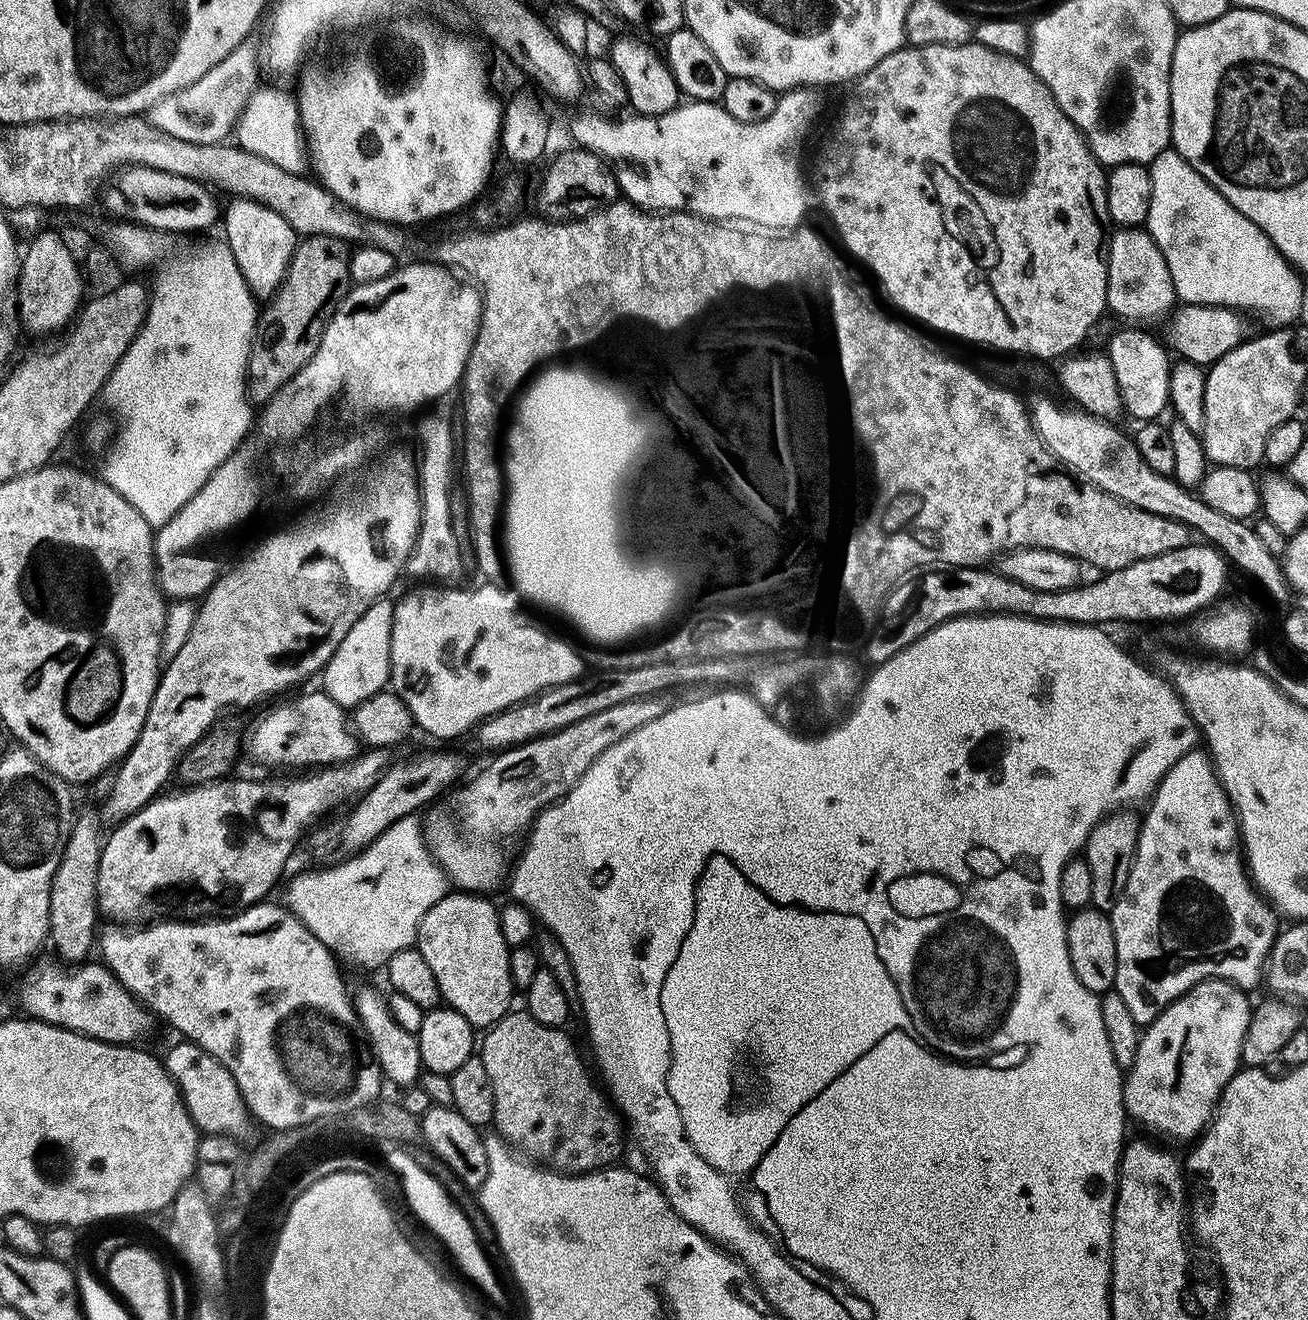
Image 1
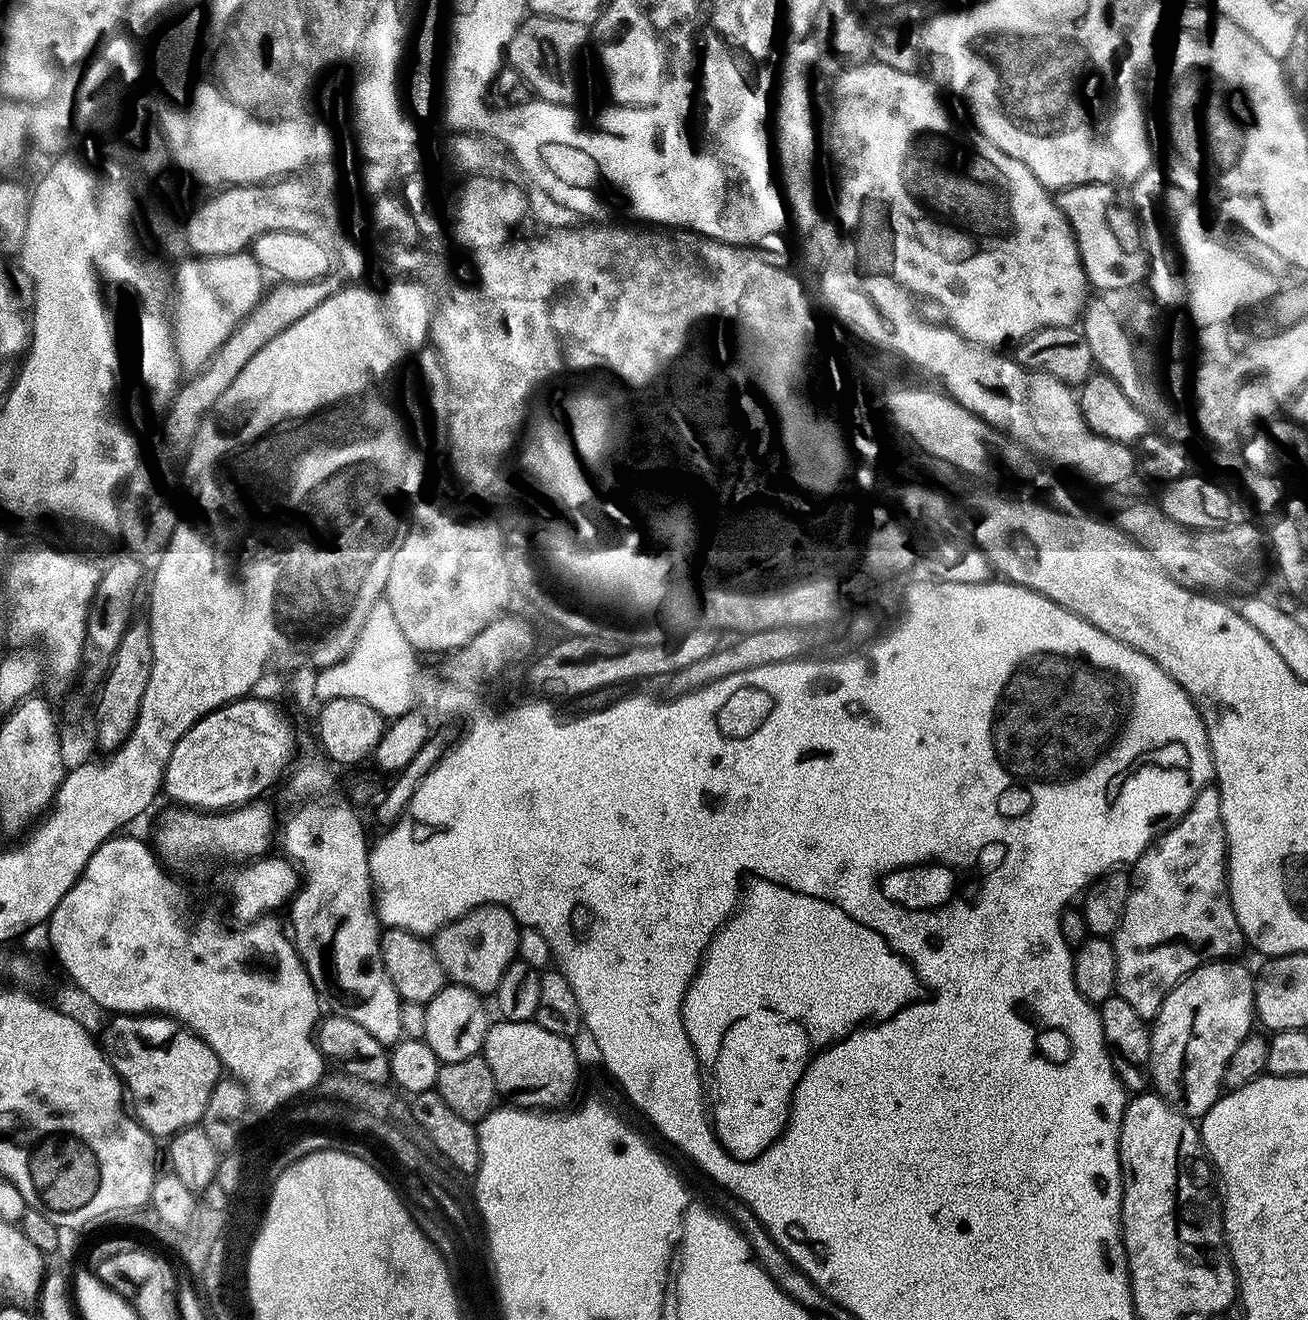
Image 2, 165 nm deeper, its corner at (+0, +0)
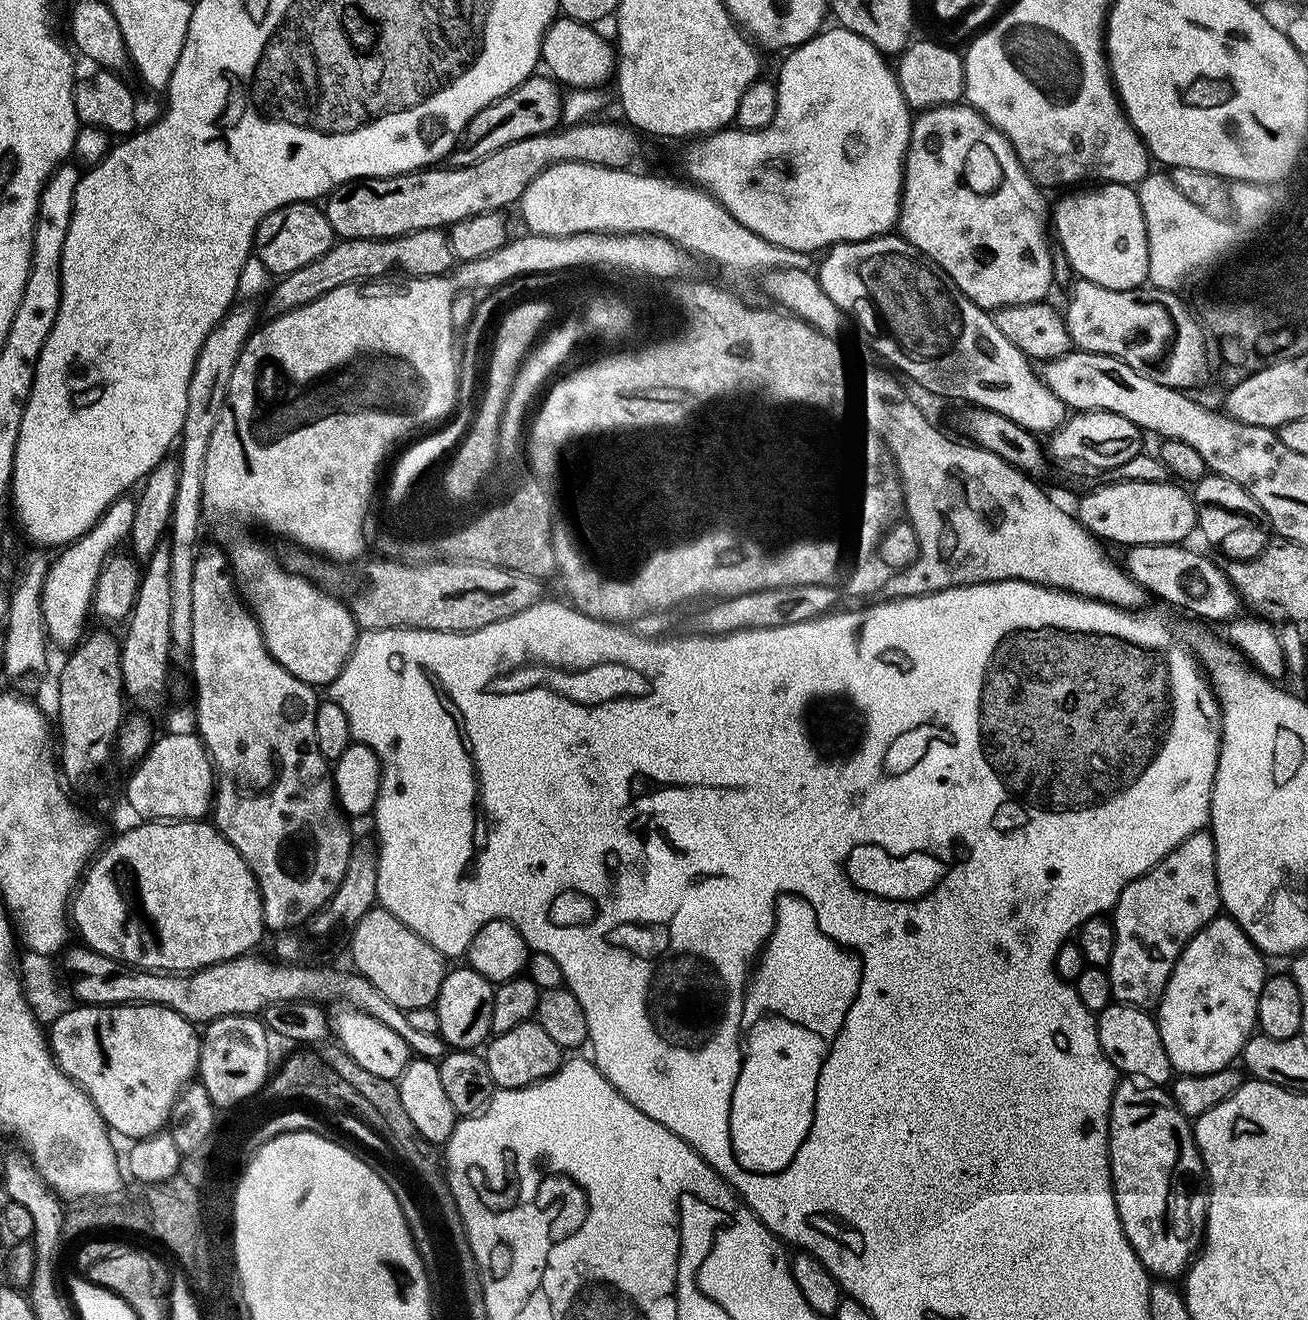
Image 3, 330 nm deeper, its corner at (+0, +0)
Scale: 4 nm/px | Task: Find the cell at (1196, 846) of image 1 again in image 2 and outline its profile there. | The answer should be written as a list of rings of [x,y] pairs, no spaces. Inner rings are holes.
[[[1215,791],[1200,792],[1196,796],[1196,801],[1192,805],[1187,805],[1188,813],[1184,817],[1181,815],[1173,828],[1168,828],[1159,833],[1156,839],[1148,845],[1147,850],[1134,861],[1136,868],[1136,877],[1132,880],[1132,889],[1128,892],[1128,901],[1122,904],[1122,911],[1118,916],[1118,923],[1114,929],[1114,935],[1111,937],[1112,949],[1116,955],[1116,992],[1130,1006],[1134,1006],[1134,1011],[1138,1013],[1145,1022],[1155,1020],[1158,1010],[1162,1010],[1162,1002],[1168,997],[1168,991],[1175,986],[1177,982],[1184,979],[1189,972],[1199,968],[1202,964],[1207,964],[1213,960],[1223,960],[1225,958],[1235,957],[1236,951],[1240,947],[1245,947],[1246,941],[1242,930],[1238,926],[1238,918],[1234,914],[1232,899],[1228,893],[1228,878],[1226,875],[1226,841],[1224,838],[1224,823],[1220,821],[1220,801]]]

